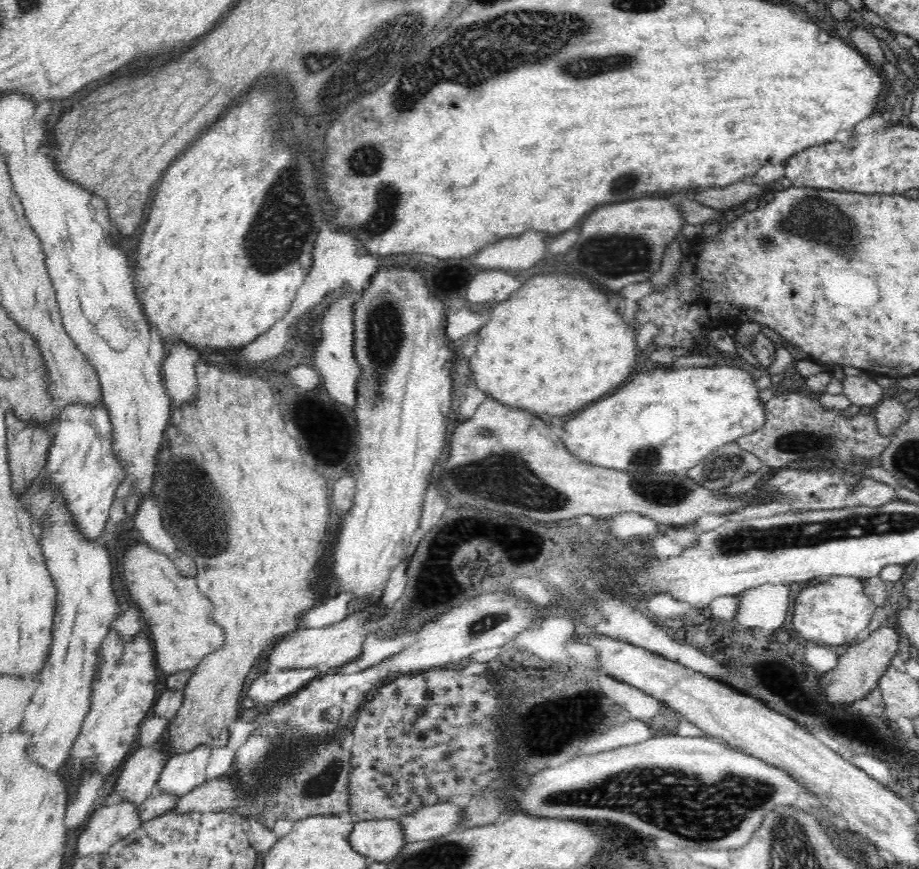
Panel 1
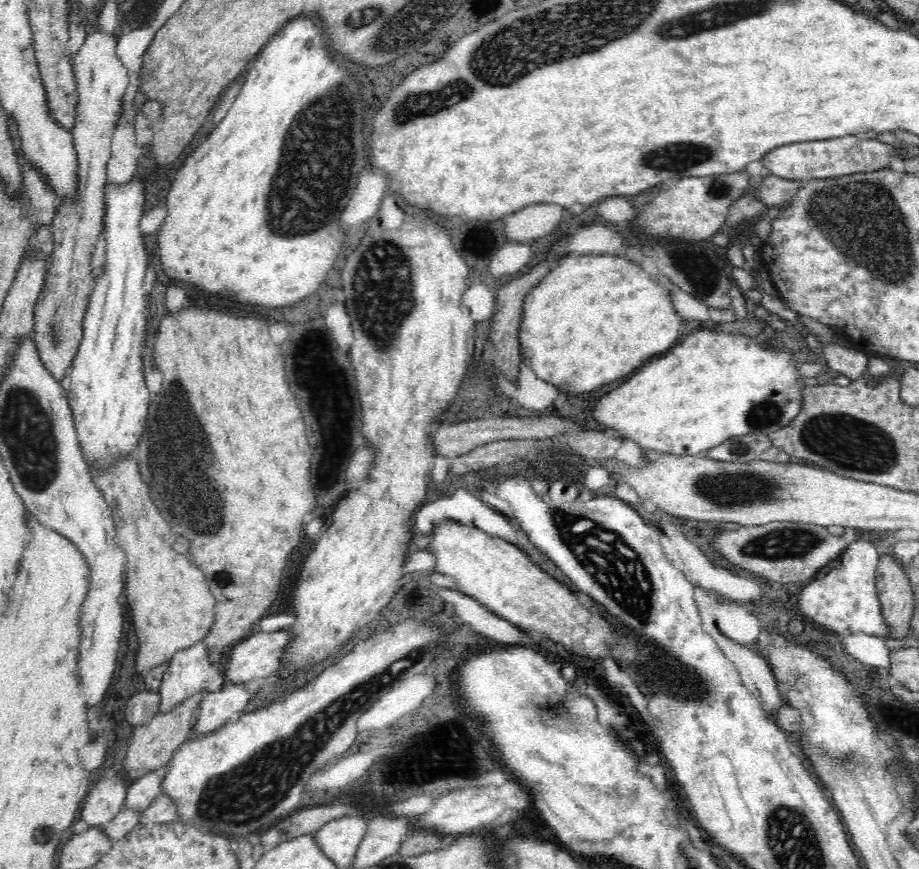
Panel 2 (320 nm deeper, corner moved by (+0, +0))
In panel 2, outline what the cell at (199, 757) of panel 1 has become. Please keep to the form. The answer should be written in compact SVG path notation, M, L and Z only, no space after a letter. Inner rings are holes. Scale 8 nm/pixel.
M167 767L157 768L144 776L135 779L126 793L126 802L123 808L144 810L162 794L162 783Z

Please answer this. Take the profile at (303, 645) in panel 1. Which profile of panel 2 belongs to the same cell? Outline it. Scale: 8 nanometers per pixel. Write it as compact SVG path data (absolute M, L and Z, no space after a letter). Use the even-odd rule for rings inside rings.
M291 630L255 632L242 642L233 645L225 660L227 683L245 684L262 679L281 667L285 646L291 642Z

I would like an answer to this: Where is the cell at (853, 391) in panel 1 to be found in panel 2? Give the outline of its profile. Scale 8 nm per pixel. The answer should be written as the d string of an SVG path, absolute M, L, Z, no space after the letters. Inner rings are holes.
M845 343L823 344L822 351L823 362L841 376L856 380L867 371L870 356Z

